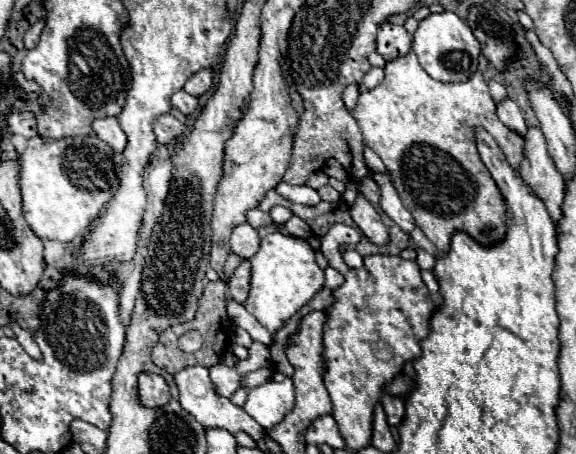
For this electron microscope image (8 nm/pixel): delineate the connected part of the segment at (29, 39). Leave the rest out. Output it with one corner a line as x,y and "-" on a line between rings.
40,20
40,22
32,24
32,28
26,32
26,36
24,36
24,42
26,42
26,48
28,48
28,50
36,46
36,42
38,42
38,36
40,36
40,32
42,32
42,28
44,28
44,22

